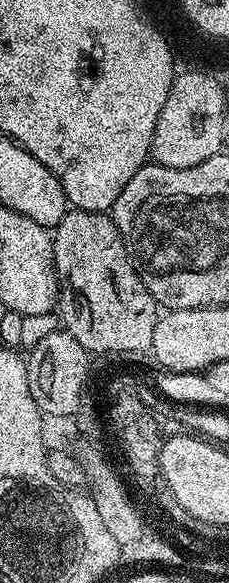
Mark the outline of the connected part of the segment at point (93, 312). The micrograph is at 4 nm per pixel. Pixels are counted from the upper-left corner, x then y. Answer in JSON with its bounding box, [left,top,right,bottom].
[52,209,158,349]

